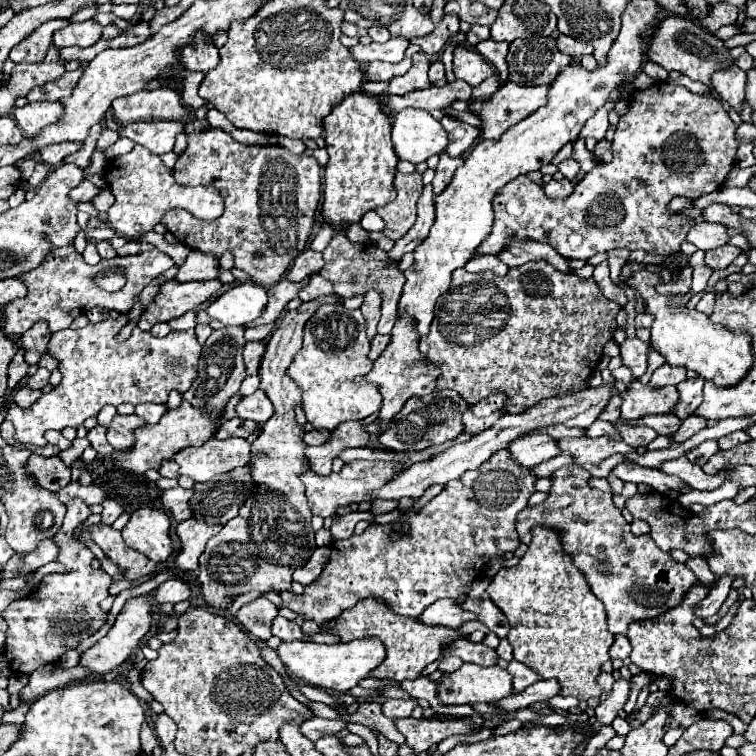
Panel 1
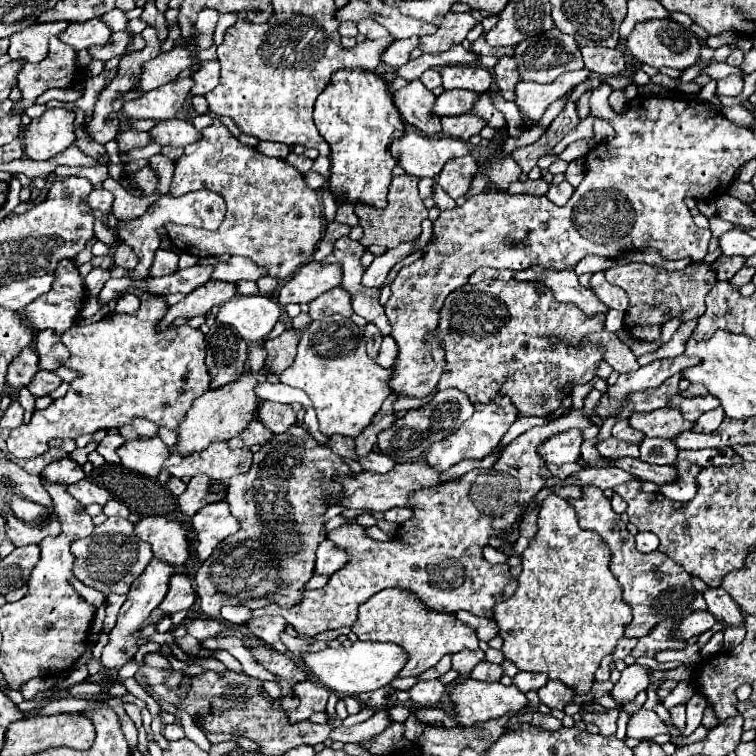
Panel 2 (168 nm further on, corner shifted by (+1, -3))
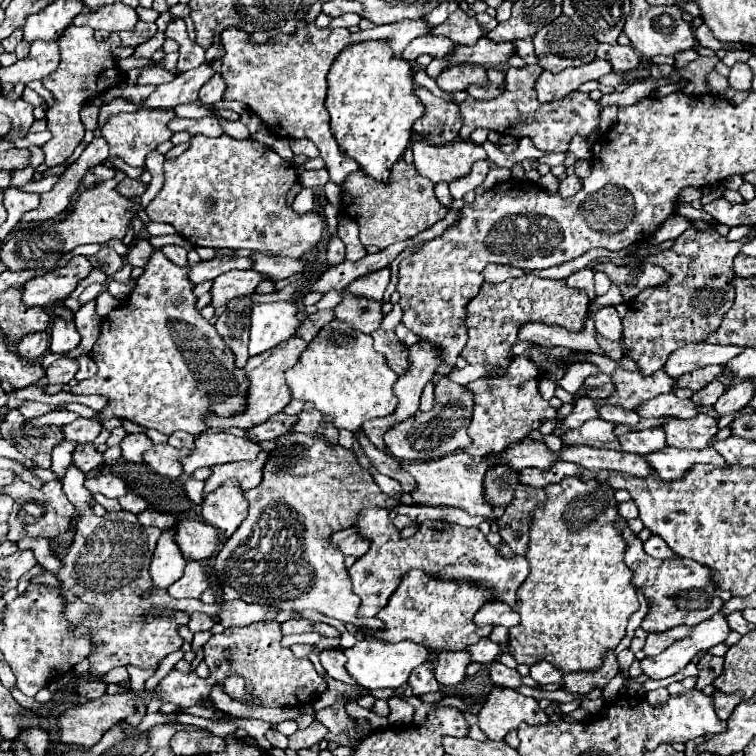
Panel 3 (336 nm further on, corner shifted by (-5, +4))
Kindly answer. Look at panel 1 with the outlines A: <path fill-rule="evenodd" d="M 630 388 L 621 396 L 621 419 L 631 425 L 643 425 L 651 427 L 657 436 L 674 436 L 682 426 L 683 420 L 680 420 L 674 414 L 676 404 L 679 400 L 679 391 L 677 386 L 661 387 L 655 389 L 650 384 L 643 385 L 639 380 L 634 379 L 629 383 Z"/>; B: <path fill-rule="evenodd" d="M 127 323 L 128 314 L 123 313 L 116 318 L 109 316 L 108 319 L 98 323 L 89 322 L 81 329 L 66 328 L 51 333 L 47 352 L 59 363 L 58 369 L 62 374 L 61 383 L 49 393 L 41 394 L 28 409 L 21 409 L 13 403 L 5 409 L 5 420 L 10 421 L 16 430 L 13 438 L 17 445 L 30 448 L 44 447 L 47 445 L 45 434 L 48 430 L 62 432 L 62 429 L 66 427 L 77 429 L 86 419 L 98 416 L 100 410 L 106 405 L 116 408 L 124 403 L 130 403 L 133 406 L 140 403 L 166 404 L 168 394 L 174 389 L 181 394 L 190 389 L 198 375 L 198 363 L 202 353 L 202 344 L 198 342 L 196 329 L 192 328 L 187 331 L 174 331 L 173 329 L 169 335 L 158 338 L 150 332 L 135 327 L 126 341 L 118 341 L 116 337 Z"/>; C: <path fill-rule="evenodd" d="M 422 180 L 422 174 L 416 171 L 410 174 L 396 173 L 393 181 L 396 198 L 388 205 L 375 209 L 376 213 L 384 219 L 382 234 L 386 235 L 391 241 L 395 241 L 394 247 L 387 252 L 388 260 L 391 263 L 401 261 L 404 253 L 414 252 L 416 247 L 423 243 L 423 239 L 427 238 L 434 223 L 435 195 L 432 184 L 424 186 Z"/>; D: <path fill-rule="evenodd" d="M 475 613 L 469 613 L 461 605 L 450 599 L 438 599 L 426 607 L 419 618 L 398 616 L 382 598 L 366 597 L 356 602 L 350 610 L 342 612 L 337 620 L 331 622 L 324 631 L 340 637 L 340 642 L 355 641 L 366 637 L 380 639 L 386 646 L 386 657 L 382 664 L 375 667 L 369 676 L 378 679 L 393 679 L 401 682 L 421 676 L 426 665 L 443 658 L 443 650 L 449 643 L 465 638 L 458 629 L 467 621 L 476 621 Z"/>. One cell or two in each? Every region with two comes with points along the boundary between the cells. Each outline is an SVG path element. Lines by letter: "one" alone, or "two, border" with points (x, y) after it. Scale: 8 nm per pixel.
A: two, border (673, 414), (646, 414), (627, 422)
B: one
C: two, border (425, 186), (416, 201), (416, 218), (413, 224), (395, 242)
D: two, border (418, 619), (427, 624), (439, 624), (457, 630)

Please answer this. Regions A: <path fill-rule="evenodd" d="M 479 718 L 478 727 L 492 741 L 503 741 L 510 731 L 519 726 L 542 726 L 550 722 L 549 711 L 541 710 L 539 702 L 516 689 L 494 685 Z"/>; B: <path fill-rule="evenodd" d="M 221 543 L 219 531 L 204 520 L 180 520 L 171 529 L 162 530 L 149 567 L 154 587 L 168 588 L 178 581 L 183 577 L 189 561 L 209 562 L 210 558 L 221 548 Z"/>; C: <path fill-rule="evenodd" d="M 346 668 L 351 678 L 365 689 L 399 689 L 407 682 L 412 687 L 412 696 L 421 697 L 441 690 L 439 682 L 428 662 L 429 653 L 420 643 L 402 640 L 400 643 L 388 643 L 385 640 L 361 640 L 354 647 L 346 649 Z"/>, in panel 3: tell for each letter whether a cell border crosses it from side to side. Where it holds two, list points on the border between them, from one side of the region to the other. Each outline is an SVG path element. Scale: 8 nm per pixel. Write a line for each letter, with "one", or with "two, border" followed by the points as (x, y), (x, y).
A: one
B: two, border (176, 526), (174, 540), (178, 544), (180, 552), (188, 561)
C: two, border (427, 662), (418, 666), (410, 674), (408, 682)

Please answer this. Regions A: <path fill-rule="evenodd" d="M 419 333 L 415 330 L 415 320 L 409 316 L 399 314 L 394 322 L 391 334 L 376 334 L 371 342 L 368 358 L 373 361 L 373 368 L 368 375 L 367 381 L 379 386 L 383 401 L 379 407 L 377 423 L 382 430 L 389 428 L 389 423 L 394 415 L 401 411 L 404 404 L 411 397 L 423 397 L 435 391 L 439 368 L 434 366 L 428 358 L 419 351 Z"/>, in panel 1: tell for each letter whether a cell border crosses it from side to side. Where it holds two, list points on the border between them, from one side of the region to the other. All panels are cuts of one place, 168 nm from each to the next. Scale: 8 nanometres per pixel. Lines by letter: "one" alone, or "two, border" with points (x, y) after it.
A: two, border (391, 334), (384, 350), (373, 361)

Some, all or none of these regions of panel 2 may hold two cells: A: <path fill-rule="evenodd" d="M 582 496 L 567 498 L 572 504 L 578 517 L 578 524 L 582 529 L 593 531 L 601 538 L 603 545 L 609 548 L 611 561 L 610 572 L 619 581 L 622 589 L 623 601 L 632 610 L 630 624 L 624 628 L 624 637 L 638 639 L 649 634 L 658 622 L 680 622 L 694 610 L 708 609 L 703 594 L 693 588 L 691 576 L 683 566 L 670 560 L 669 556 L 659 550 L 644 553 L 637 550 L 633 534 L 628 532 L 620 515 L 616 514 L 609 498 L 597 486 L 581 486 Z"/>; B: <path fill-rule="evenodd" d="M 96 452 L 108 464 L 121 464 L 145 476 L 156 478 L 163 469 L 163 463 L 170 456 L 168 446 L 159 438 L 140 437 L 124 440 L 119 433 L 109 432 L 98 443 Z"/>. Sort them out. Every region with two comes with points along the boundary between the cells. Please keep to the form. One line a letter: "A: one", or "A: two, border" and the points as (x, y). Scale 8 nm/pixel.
A: one
B: two, border (126, 440), (115, 451), (120, 462)

